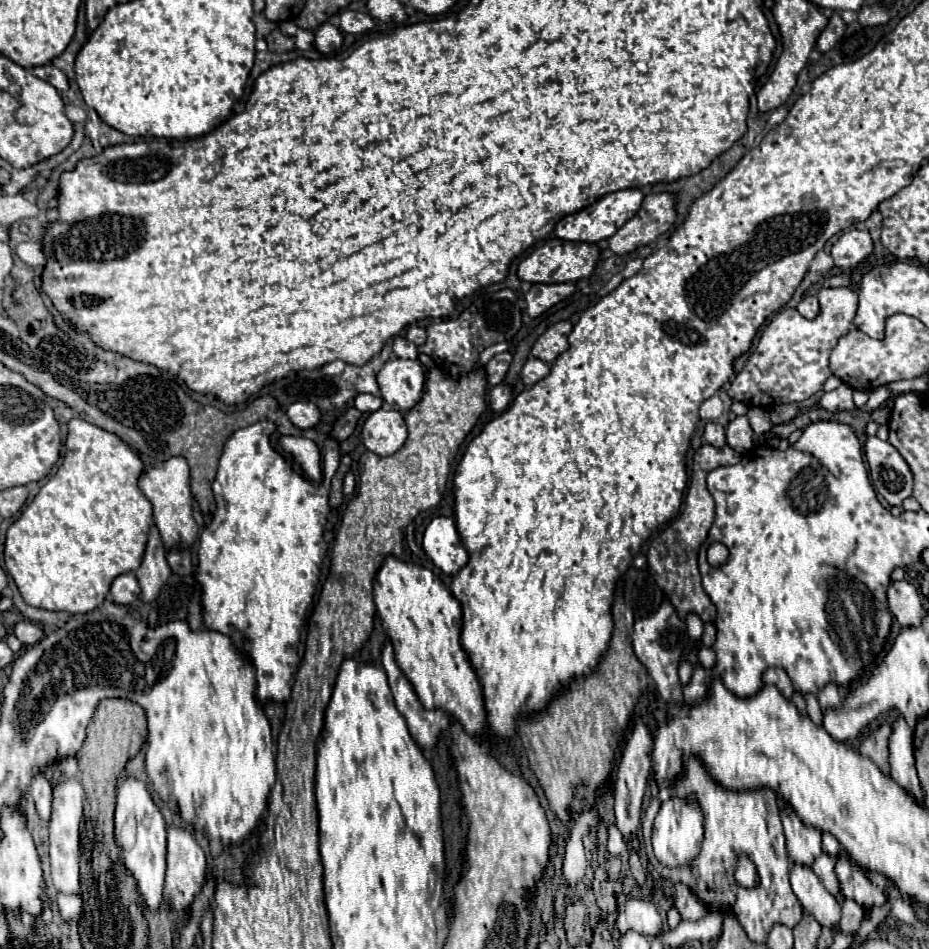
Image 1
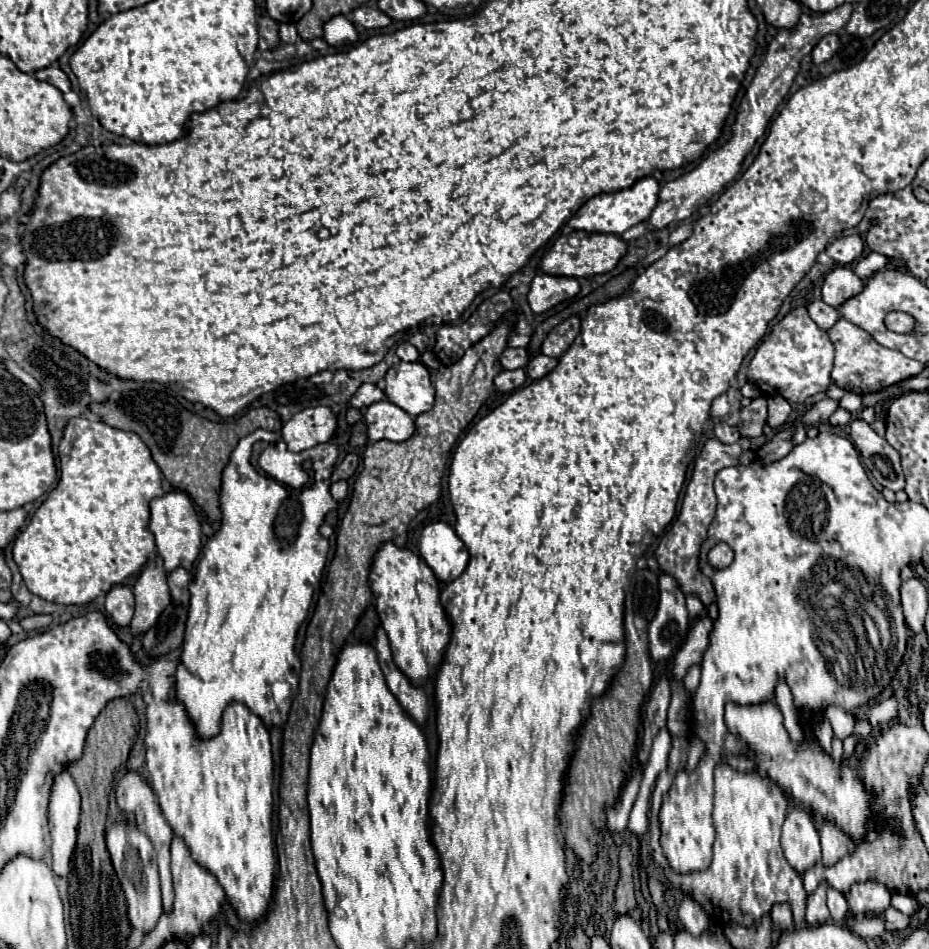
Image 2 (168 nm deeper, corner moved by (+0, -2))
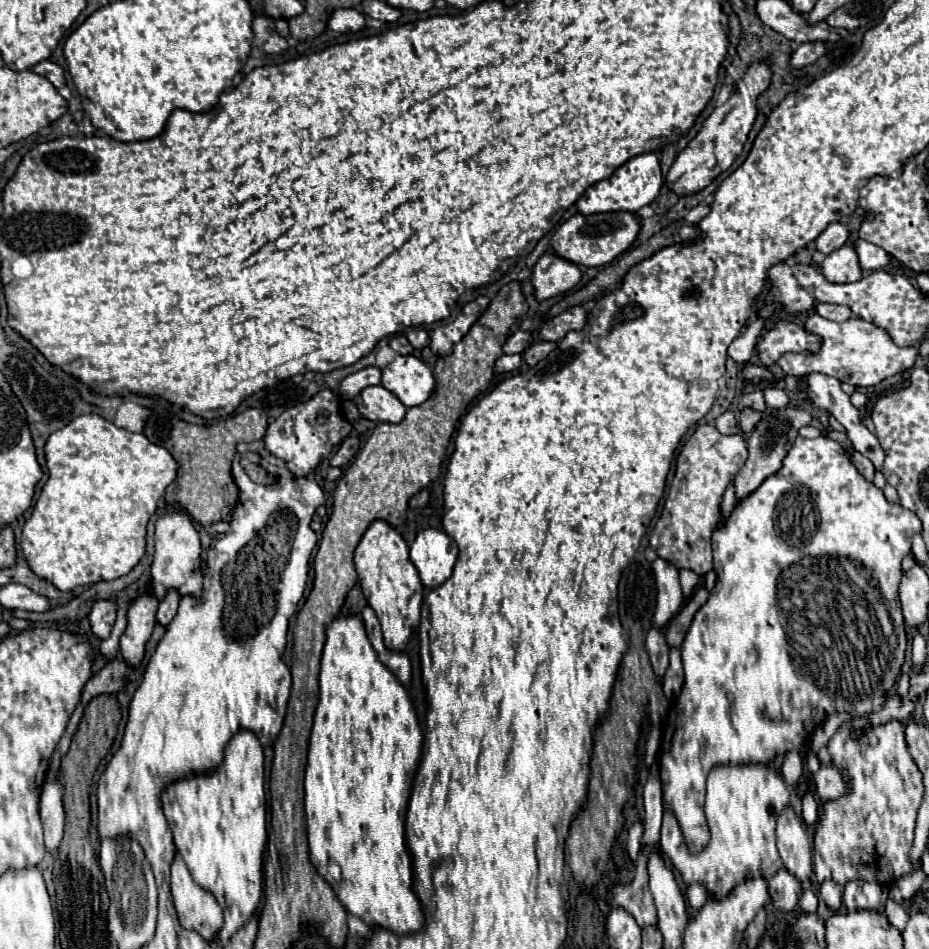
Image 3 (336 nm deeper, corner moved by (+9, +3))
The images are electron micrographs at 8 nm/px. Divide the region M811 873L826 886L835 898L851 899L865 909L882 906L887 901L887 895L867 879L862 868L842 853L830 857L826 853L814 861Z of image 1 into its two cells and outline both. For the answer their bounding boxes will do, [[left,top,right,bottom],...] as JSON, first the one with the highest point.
[[811,853,841,899],[836,853,887,909]]

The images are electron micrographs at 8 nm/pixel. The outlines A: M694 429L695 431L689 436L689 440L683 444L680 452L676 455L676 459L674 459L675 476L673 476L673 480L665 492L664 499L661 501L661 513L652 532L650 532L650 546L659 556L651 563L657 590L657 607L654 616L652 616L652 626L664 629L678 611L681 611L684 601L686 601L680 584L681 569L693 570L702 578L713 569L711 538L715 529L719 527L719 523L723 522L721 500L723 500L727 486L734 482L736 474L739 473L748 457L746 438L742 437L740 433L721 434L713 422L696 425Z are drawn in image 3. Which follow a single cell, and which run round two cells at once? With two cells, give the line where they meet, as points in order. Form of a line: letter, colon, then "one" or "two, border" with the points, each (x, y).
A: two, border (658, 557), (670, 561), (679, 571)

